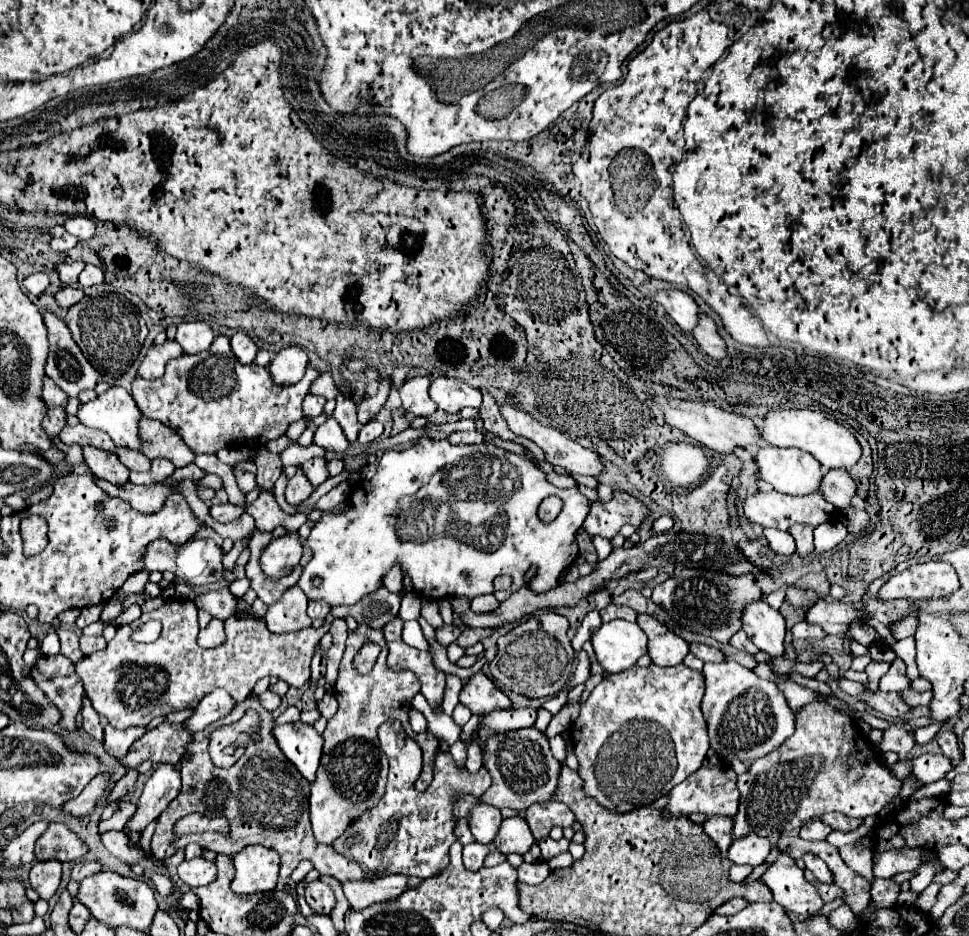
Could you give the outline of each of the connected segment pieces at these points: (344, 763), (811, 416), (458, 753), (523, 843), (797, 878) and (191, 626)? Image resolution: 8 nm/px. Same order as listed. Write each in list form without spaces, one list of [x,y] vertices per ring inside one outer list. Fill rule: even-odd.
[[[359,624],[355,630],[349,630],[345,656],[339,666],[339,678],[335,684],[335,698],[339,702],[339,710],[329,720],[323,732],[323,756],[321,766],[317,770],[317,778],[311,784],[311,826],[315,840],[321,844],[331,844],[337,836],[343,834],[351,820],[359,818],[363,812],[375,806],[375,786],[379,786],[375,774],[375,752],[379,752],[377,730],[387,720],[401,720],[405,732],[423,748],[423,772],[415,782],[415,790],[425,792],[433,780],[435,756],[439,752],[439,740],[431,732],[413,732],[409,724],[409,708],[413,696],[421,690],[421,682],[413,672],[393,672],[385,664],[387,660],[387,644],[381,628],[371,628],[367,624]],[[365,640],[373,640],[381,646],[379,660],[373,666],[373,672],[361,676],[353,670],[353,656],[361,648]]]
[[[771,410],[771,414],[763,420],[759,420],[763,440],[773,444],[773,446],[783,446],[783,448],[799,448],[809,454],[813,454],[823,470],[833,470],[833,468],[851,468],[859,462],[863,450],[857,438],[839,422],[827,418],[823,412],[813,412],[813,410]]]
[[[455,742],[455,744],[449,748],[449,752],[451,752],[451,756],[455,758],[455,764],[457,764],[459,768],[463,768],[463,766],[465,766],[465,760],[467,760],[467,748],[465,748],[465,744],[463,744],[463,742]]]
[[[505,818],[499,836],[495,838],[495,846],[501,854],[525,854],[535,844],[535,838],[531,836],[529,824],[525,818]]]
[[[781,854],[777,862],[761,876],[761,882],[771,888],[775,902],[779,902],[787,912],[815,916],[825,904],[819,890],[805,880],[803,870],[789,856]]]
[[[169,600],[159,610],[143,614],[131,624],[119,626],[115,638],[105,646],[105,650],[93,652],[77,664],[77,674],[83,680],[85,694],[93,708],[105,716],[113,728],[147,726],[157,716],[195,708],[195,704],[215,688],[227,690],[239,704],[251,696],[255,682],[263,676],[279,676],[279,680],[285,680],[295,688],[305,686],[311,678],[309,664],[313,648],[327,630],[329,624],[323,624],[321,628],[305,628],[293,634],[271,634],[265,620],[233,614],[225,620],[225,642],[217,648],[201,648],[197,644],[197,606],[191,600]],[[149,620],[159,620],[163,624],[159,638],[149,644],[135,642],[131,634]]]

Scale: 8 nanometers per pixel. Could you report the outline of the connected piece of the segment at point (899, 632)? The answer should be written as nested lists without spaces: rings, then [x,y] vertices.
[[[911,612],[911,614],[907,614],[905,618],[901,618],[901,620],[892,625],[894,626],[892,628],[892,634],[897,638],[897,640],[907,638],[907,636],[913,636],[913,634],[915,634],[915,630],[917,630],[917,624],[919,624],[917,614],[915,614],[915,612]]]

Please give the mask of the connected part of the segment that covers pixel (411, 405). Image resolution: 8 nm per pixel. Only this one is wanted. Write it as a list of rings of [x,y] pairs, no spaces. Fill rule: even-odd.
[[[417,376],[411,380],[405,380],[405,384],[399,388],[401,402],[407,414],[411,416],[431,416],[437,410],[437,404],[429,398],[429,384],[431,380],[427,376]]]

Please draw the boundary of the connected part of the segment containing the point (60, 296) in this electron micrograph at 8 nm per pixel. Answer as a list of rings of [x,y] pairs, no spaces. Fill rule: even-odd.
[[[65,286],[65,288],[61,288],[57,294],[55,294],[55,300],[57,300],[57,304],[61,306],[61,308],[71,308],[73,304],[77,304],[77,302],[81,302],[83,300],[83,290],[79,290],[77,286]]]

